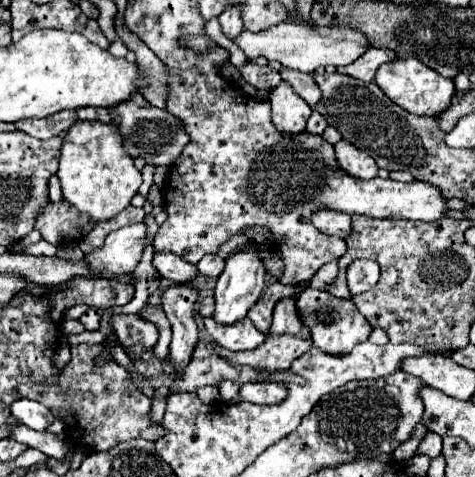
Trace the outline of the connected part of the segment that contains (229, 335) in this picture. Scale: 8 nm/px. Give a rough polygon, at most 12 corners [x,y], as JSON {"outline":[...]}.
{"outline":[[205,318],[209,336],[223,348],[241,352],[265,342],[249,318],[221,326]]}

